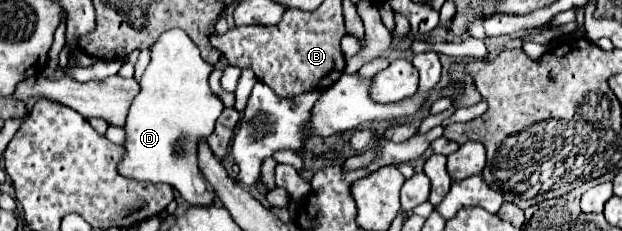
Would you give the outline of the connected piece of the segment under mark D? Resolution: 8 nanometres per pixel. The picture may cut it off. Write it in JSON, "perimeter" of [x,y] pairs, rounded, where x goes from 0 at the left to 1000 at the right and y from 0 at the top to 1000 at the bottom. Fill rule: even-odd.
{"perimeter":[[[273,126],[248,186],[244,264],[222,351],[225,394],[199,532],[199,671],[190,697],[196,766],[225,792],[273,801],[305,887],[331,896],[344,870],[344,818],[318,723],[318,619],[341,584],[344,532],[360,472],[334,368],[341,299],[293,126]]]}

